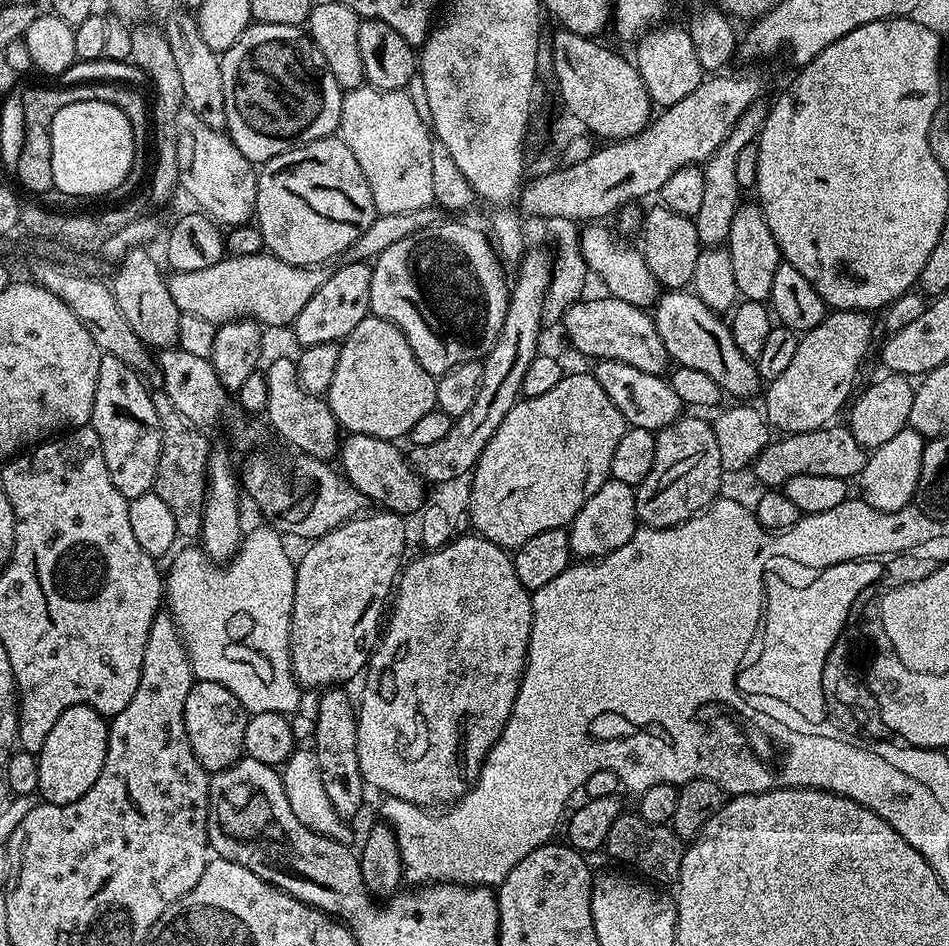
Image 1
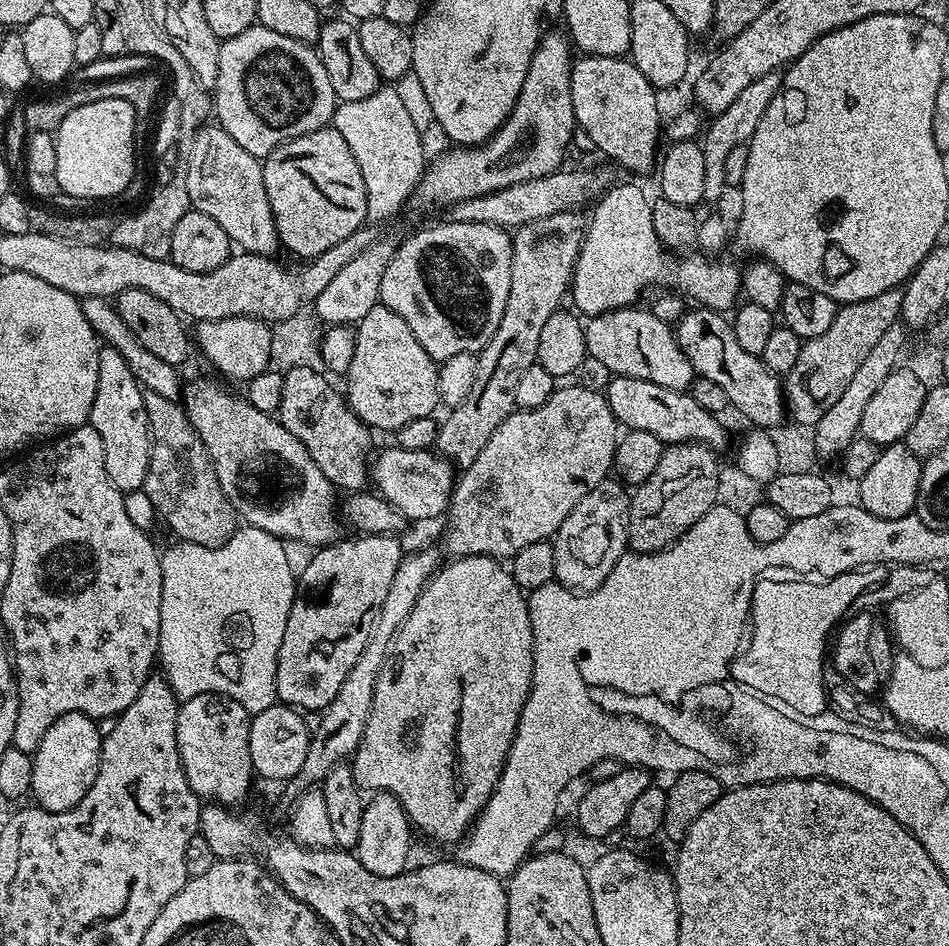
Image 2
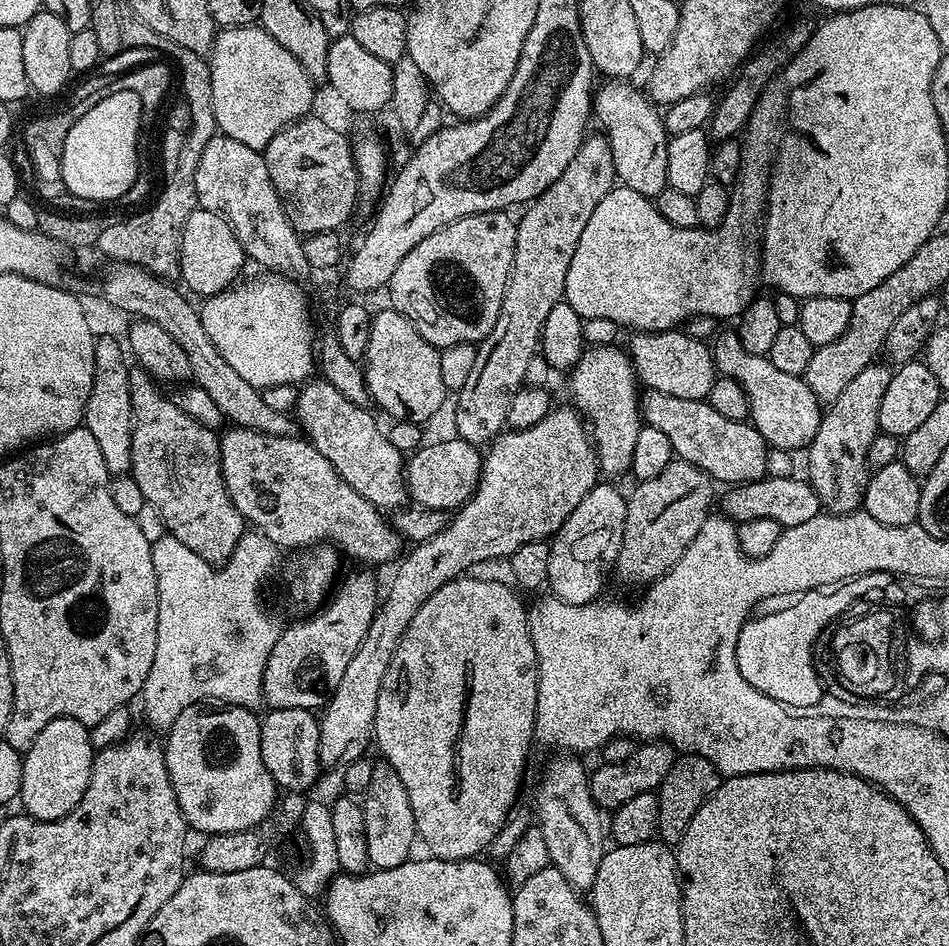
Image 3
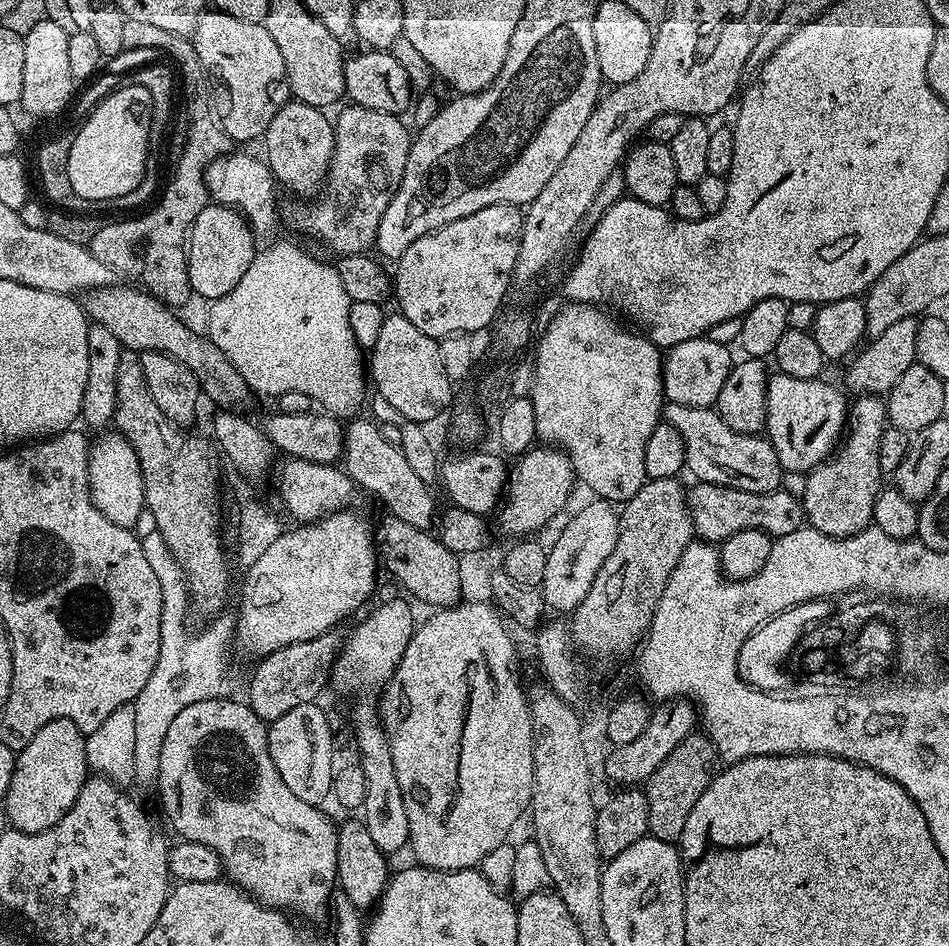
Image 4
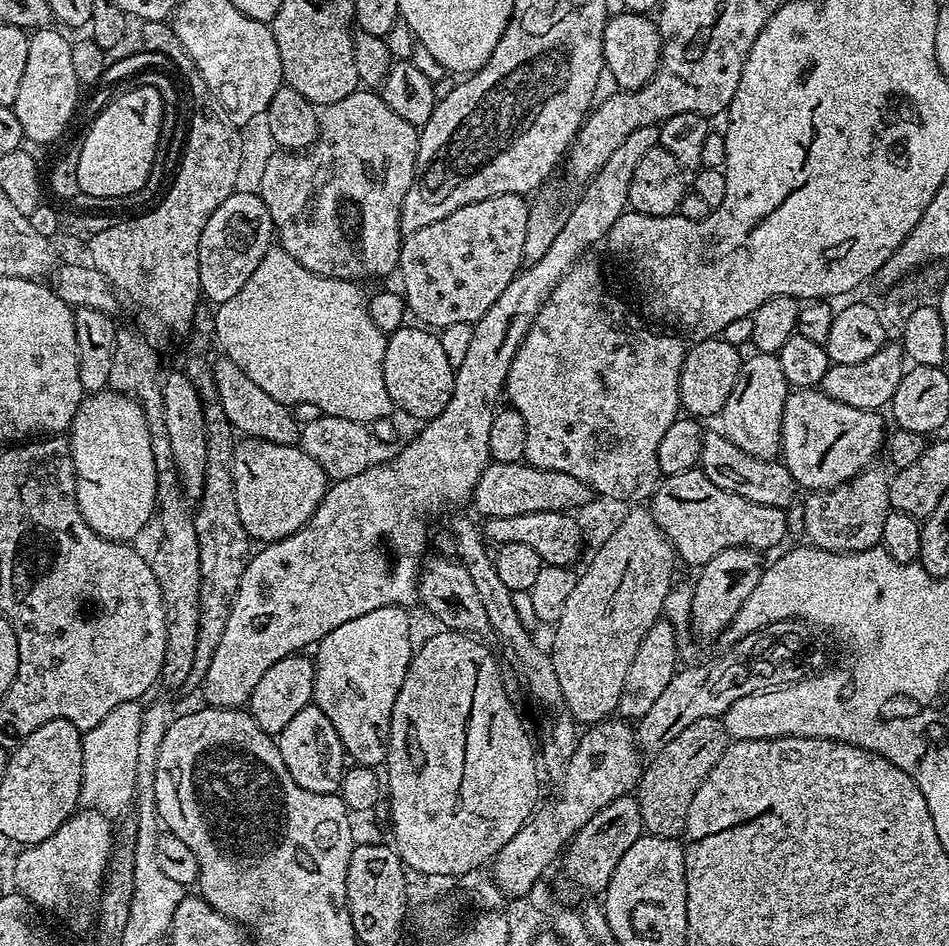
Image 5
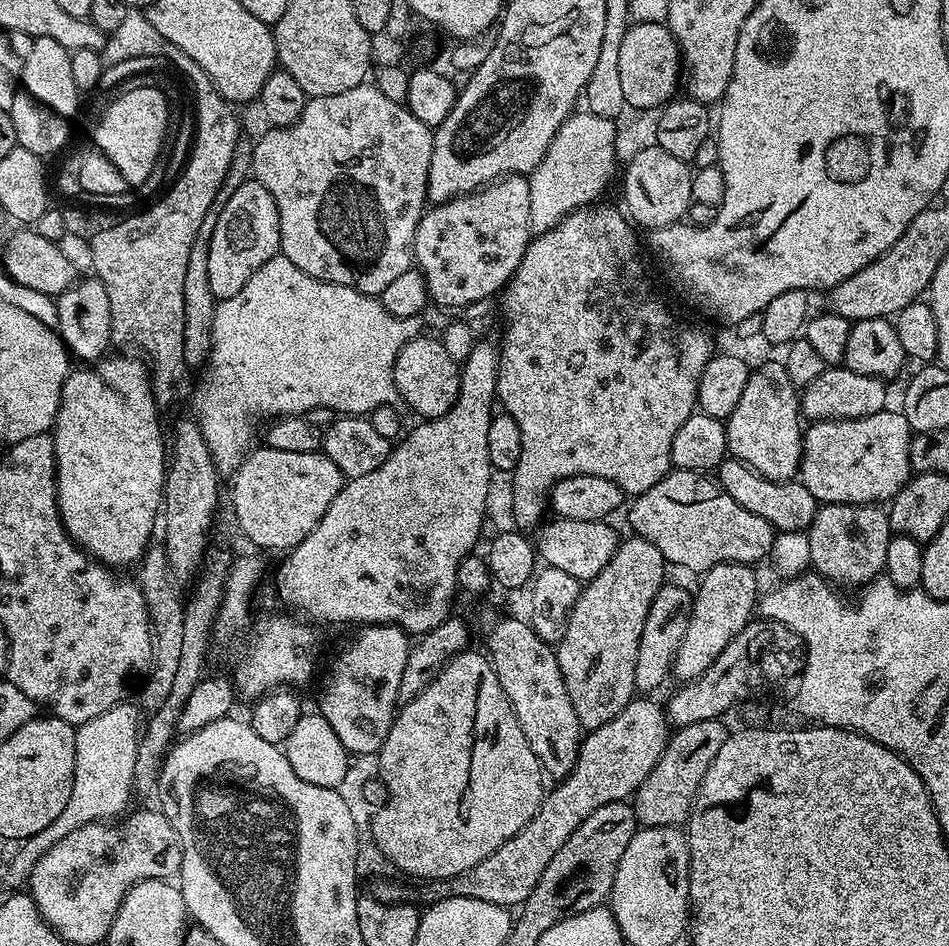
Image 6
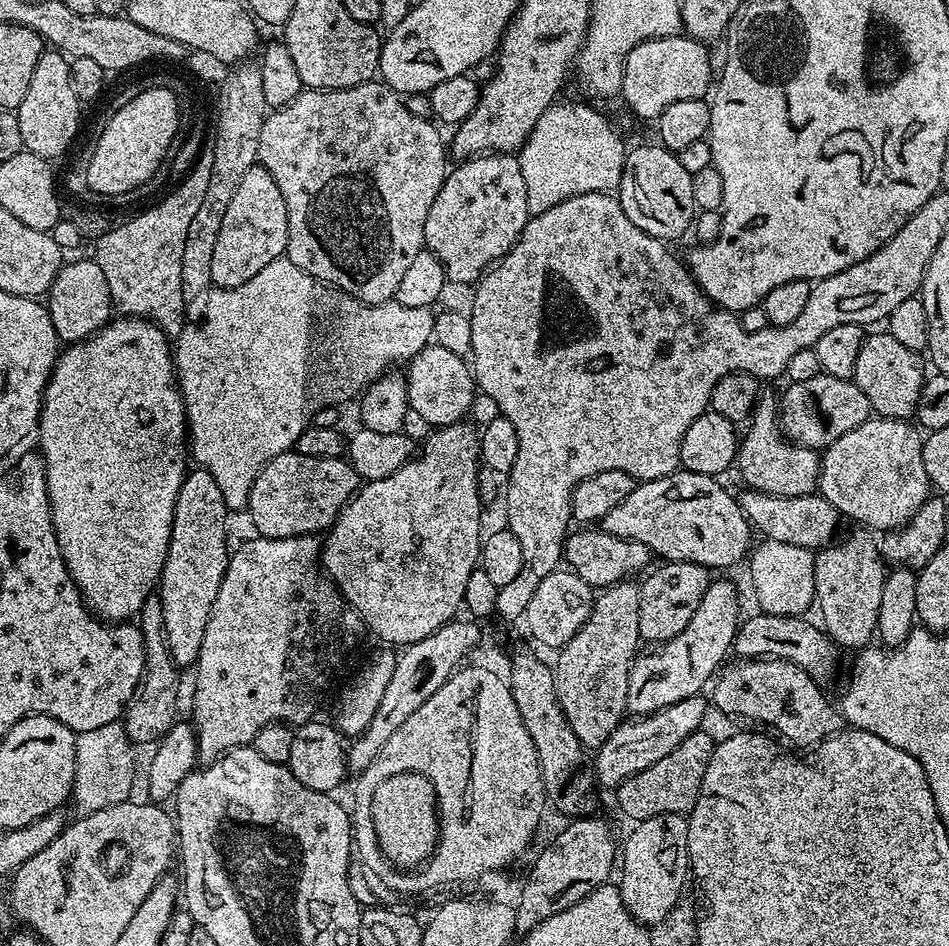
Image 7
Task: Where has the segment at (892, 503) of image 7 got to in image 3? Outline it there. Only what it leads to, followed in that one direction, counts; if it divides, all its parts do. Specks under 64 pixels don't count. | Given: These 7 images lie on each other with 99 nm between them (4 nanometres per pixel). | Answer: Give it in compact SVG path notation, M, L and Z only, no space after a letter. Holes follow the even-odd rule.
M721 330L711 341L712 357L717 373L738 380L748 396L750 422L762 434L769 449L780 448L783 452L795 453L796 448L807 449L814 434L818 434L822 401L805 382L803 376L785 374L768 361L767 356L752 356L740 345L739 331Z

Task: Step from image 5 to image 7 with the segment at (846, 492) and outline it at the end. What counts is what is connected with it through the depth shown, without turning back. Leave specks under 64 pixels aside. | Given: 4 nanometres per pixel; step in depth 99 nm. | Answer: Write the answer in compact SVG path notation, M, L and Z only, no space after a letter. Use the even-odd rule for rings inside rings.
M863 527L853 529L845 540L837 539L815 553L815 603L818 608L820 604L818 620L829 638L844 650L860 650L873 643L877 635L878 606L882 606L882 586L886 575L886 561L880 554L877 537Z

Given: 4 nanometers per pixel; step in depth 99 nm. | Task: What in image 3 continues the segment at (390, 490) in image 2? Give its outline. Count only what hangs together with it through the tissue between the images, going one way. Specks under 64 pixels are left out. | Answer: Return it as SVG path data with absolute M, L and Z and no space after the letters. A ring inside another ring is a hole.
M457 438L437 445L424 444L406 460L404 479L408 482L409 497L419 507L451 513L474 494L480 481L481 463L481 449L465 440Z

